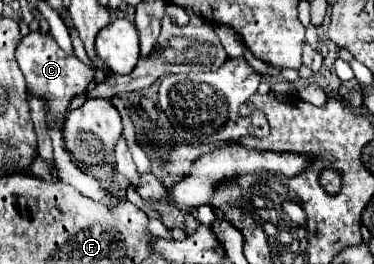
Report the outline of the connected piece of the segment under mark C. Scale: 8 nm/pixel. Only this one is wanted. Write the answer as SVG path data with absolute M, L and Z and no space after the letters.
M30 31L28 35L22 35L22 43L18 43L18 51L16 51L16 61L20 65L20 71L26 77L28 91L48 101L48 117L46 117L48 123L60 117L70 105L72 97L84 93L88 89L88 83L94 77L92 67L84 65L80 59L72 55L66 55L52 39L52 35L42 35L40 31Z

